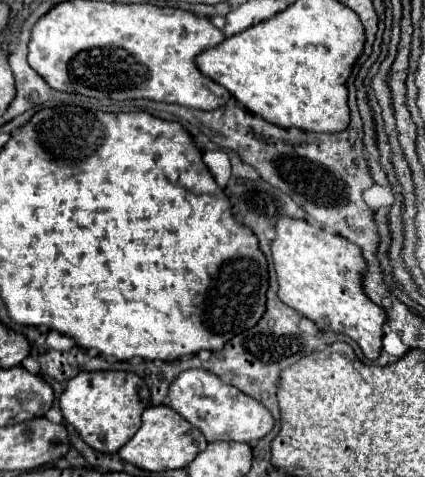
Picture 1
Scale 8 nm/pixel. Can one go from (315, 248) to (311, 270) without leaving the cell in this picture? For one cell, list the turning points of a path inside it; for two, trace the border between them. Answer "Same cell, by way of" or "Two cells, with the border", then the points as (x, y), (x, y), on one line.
Same cell, by way of (306, 268)

